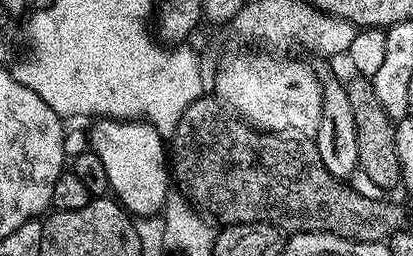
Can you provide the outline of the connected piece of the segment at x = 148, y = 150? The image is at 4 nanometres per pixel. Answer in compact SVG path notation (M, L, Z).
M100 119L92 129L90 149L102 159L111 185L111 196L119 201L133 218L152 217L163 210L170 190L170 153L160 130L146 121L135 119Z

